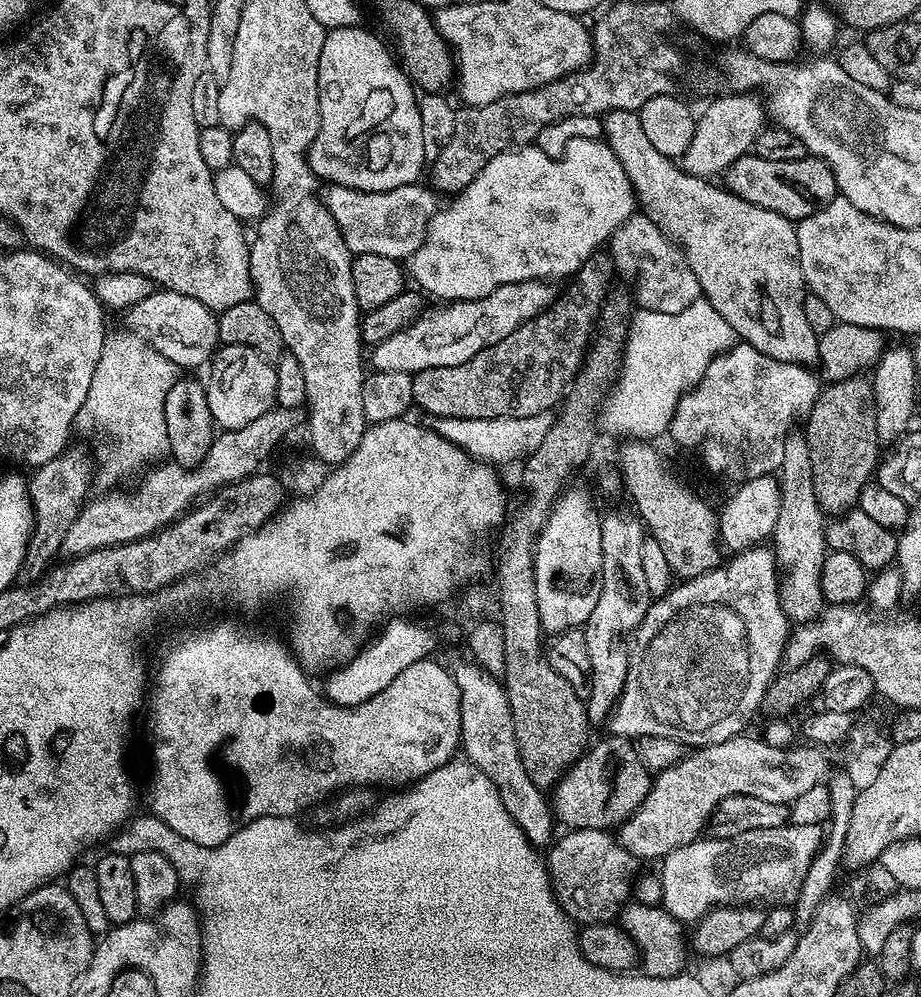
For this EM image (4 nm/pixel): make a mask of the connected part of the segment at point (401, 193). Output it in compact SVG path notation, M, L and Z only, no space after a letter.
M417 182L378 192L329 185L324 193L324 201L353 255L381 254L383 257L406 260L424 244L428 224L440 206L437 193L431 187L422 185Z

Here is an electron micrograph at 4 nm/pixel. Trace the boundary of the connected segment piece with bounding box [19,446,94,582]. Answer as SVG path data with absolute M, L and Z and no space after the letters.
M72 446L58 458L39 465L33 472L36 473L28 480L28 496L32 500L32 536L28 539L24 565L20 567L19 574L19 579L24 582L37 581L53 563L52 555L60 552L66 530L70 530L74 518L78 518L89 497L88 483L94 480L94 464L92 468L87 454Z

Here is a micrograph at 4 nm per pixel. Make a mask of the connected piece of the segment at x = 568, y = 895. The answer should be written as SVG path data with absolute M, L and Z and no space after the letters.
M574 828L563 833L565 836L555 841L547 853L548 874L554 891L564 911L576 922L612 922L619 917L621 907L630 900L630 893L637 875L637 857L621 846L619 839L611 831L603 828Z

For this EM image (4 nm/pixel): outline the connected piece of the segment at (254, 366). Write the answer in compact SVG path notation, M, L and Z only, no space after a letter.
M223 345L213 355L207 372L208 380L206 379L204 384L206 402L210 406L213 421L221 429L231 430L250 426L254 418L262 418L262 414L269 412L276 404L275 367L246 346Z

